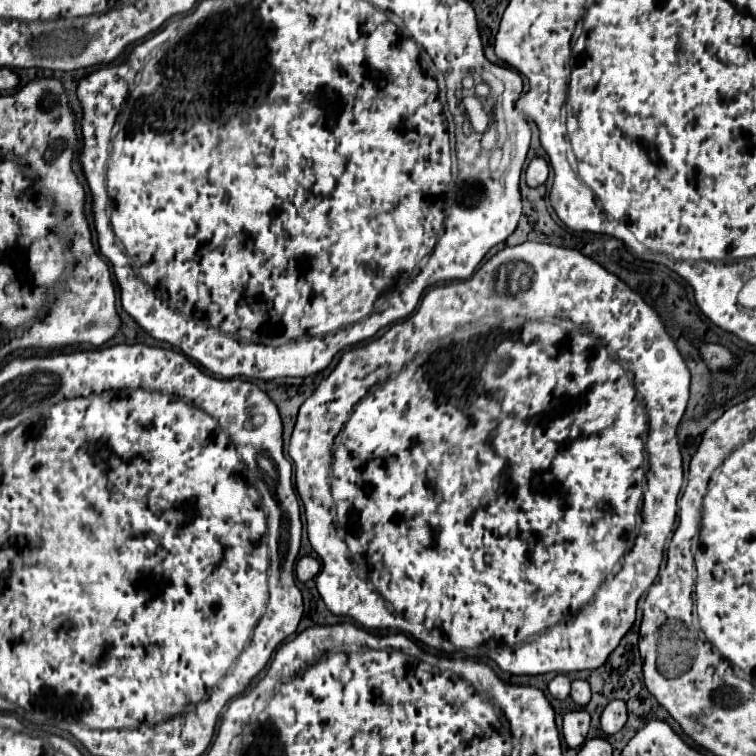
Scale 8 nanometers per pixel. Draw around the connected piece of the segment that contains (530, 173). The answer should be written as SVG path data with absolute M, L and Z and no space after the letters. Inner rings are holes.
M534 157L528 163L528 169L526 169L526 183L528 183L528 187L542 185L548 179L548 173L550 173L548 163L542 157Z

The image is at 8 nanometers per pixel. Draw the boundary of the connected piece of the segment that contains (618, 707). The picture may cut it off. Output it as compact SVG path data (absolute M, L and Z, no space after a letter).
M610 701L602 713L602 719L600 719L600 725L602 725L602 731L612 735L612 733L618 733L626 723L626 703L624 701Z

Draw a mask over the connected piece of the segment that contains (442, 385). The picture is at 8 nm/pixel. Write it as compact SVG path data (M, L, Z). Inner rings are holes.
M532 241L516 245L516 247L506 247L506 249L498 251L494 257L490 257L470 279L454 281L450 285L438 285L438 287L430 289L424 295L418 309L408 319L392 325L380 339L348 349L342 355L336 369L316 387L312 397L308 397L304 401L304 405L300 407L298 419L296 419L296 427L294 427L294 433L292 433L292 439L290 439L290 447L288 447L288 455L294 463L294 471L302 471L302 475L296 475L296 487L306 487L308 479L314 479L314 475L306 475L306 471L310 471L310 467L318 467L318 485L306 487L306 491L302 491L302 495L310 497L308 503L316 501L318 517L332 517L332 513L328 511L328 503L334 503L334 507L336 507L334 517L332 517L334 519L332 529L318 529L318 519L306 519L310 545L322 561L322 569L316 577L316 587L318 587L326 607L334 615L338 613L338 615L352 617L364 629L408 633L412 637L416 637L418 641L428 641L430 647L444 649L444 651L450 651L450 653L456 651L456 649L474 649L476 655L490 657L492 661L498 663L498 667L502 671L508 671L508 673L514 673L514 675L542 675L542 673L550 673L550 671L568 673L568 671L582 671L582 669L600 667L608 659L608 655L618 647L620 639L634 625L638 599L657 580L660 563L662 563L662 557L664 557L664 547L666 547L666 541L670 539L672 529L674 529L676 511L678 511L676 501L678 501L678 493L680 493L680 487L682 487L682 475L684 475L680 445L678 445L678 437L676 437L676 427L678 427L678 423L684 415L686 403L688 403L688 395L690 395L688 389L690 389L690 371L688 371L682 355L678 353L674 341L666 333L658 313L650 305L646 305L644 299L636 291L632 291L626 283L622 283L616 275L608 273L604 267L600 267L596 261L588 259L586 255L582 255L576 249L566 249L566 247L546 245L546 243L532 243ZM512 295L514 297L518 295L518 299L514 299L518 303L508 303ZM484 315L496 315L496 317L482 319ZM552 319L570 319L578 329L568 333L560 325L552 323Z

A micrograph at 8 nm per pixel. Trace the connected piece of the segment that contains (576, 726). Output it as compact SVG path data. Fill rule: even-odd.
M584 709L568 711L564 715L564 727L562 727L568 747L580 747L586 741L588 727L590 727L590 713L588 711L584 711Z

